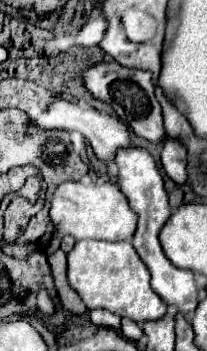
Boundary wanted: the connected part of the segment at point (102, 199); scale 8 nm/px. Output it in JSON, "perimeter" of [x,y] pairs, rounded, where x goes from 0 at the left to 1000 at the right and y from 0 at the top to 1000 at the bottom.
{"perimeter":[[[309,519],[271,536],[242,621],[261,632],[261,672],[222,707],[222,724],[280,712],[290,678],[309,667],[357,672],[367,684],[454,678],[454,684],[628,684],[657,661],[667,615],[628,593],[609,558],[580,547],[570,524],[493,524],[493,530],[406,530],[396,519]]]}

